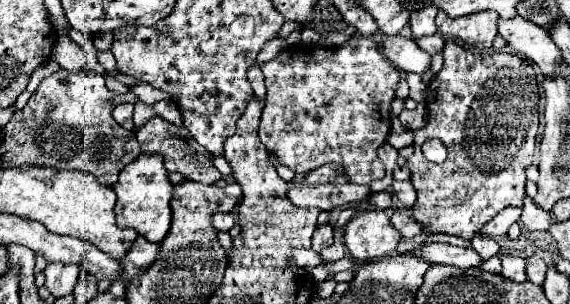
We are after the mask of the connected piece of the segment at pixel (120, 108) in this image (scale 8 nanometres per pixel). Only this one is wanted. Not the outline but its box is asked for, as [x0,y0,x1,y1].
[113,103,135,129]

